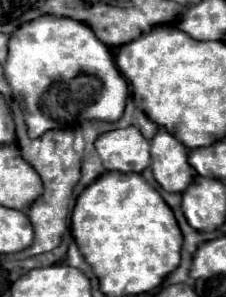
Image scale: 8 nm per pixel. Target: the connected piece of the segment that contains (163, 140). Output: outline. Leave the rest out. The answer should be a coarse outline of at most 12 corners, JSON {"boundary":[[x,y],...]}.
{"boundary":[[160,129],[150,141],[154,179],[182,193],[196,171],[188,149]]}

